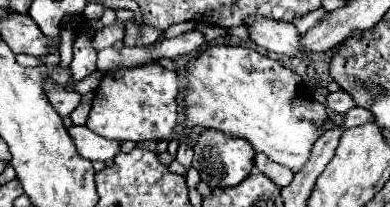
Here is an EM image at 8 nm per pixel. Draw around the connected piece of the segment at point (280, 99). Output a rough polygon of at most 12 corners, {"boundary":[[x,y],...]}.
{"boundary":[[241,46],[185,66],[177,160],[193,126],[245,138],[289,166],[307,162],[323,104],[303,78]]}

